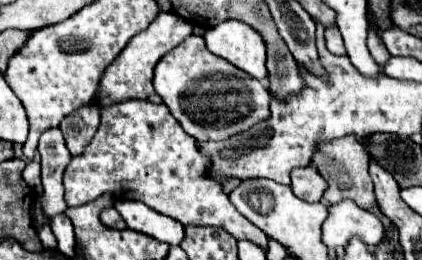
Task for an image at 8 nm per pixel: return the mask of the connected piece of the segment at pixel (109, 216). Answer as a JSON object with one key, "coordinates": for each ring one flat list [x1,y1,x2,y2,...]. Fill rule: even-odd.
{"coordinates":[[105,208,105,210,101,212,101,222,103,222,105,226,109,226,109,228,127,228,125,220,121,218,121,214,119,214,115,208]]}

